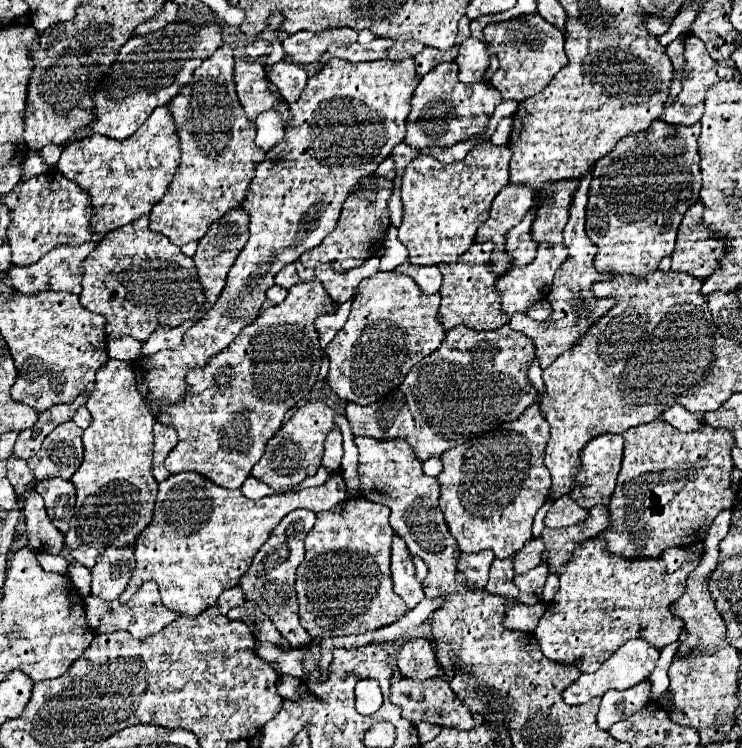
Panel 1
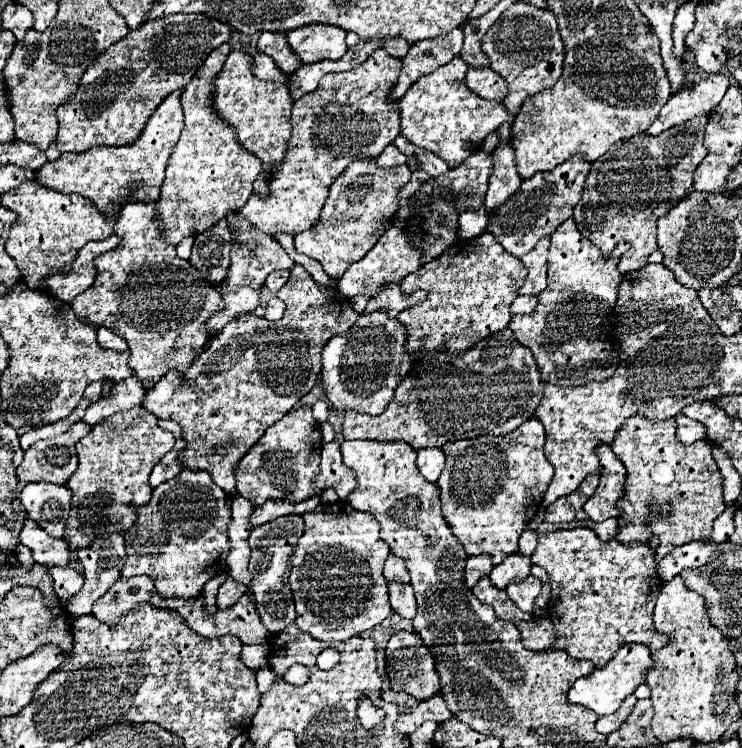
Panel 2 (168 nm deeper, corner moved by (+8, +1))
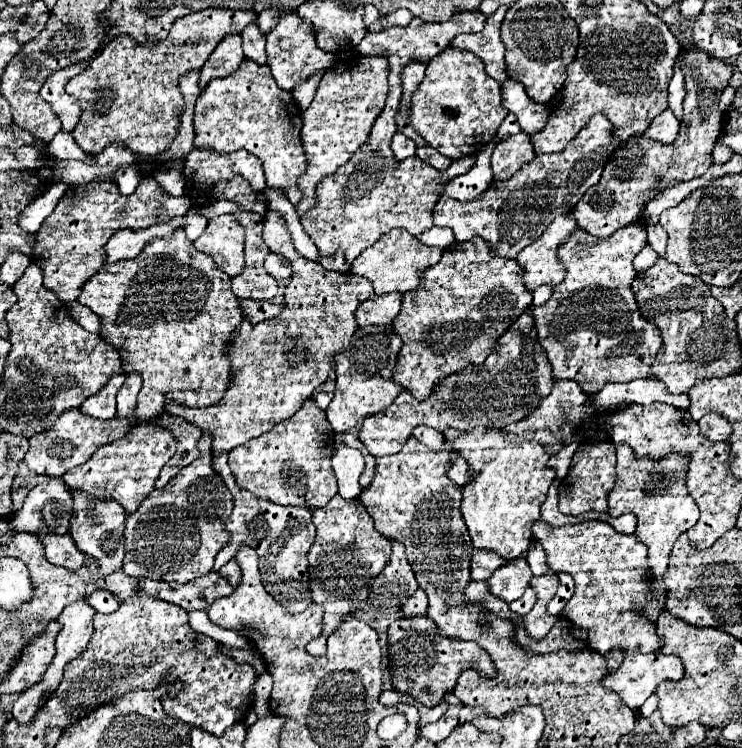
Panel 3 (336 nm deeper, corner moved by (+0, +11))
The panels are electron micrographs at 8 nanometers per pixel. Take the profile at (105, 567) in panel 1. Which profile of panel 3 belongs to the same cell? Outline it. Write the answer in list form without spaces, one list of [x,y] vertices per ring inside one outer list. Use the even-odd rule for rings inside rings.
[[[73,491],[73,515],[69,535],[77,547],[99,561],[99,577],[107,577],[121,569],[125,557],[125,511],[115,501],[91,501],[83,493]]]

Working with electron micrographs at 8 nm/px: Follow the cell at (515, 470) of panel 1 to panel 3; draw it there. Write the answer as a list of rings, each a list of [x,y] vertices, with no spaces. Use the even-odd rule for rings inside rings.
[[[477,427],[471,431],[449,431],[445,433],[445,441],[457,449],[471,469],[469,481],[461,487],[461,515],[473,547],[491,549],[507,561],[521,557],[533,537],[531,527],[539,519],[547,489],[555,479],[555,469],[547,465],[551,453],[533,439],[511,441],[501,429]]]

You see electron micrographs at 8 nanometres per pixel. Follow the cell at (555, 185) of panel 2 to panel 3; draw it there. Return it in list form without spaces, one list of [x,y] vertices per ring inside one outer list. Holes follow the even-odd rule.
[[[595,115],[563,153],[537,155],[511,179],[493,181],[477,201],[461,203],[451,197],[441,197],[433,209],[435,225],[451,227],[457,241],[469,241],[471,237],[481,235],[491,243],[491,249],[497,255],[515,259],[523,247],[541,237],[557,215],[573,211],[583,193],[599,181],[615,145],[617,141],[611,141],[611,123],[607,123],[603,115]]]

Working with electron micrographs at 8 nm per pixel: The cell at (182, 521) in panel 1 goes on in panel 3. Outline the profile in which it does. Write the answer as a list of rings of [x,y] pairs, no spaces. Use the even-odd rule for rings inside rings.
[[[203,435],[199,439],[199,459],[191,465],[183,467],[163,489],[155,489],[135,513],[127,515],[127,529],[125,529],[125,561],[123,571],[131,577],[149,577],[161,581],[177,581],[187,583],[193,581],[213,569],[215,555],[227,545],[231,533],[225,529],[225,521],[231,515],[233,499],[227,485],[215,473],[211,465],[211,437]]]

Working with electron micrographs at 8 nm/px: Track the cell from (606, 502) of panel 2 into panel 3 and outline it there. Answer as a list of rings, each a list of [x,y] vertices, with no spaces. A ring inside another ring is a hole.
[[[615,445],[617,449],[617,479],[613,489],[607,495],[609,515],[619,517],[623,513],[633,513],[637,517],[635,535],[649,549],[649,565],[655,577],[661,577],[667,569],[673,541],[687,529],[691,529],[699,519],[699,507],[687,493],[685,473],[687,473],[687,457],[671,453],[663,457],[663,461],[637,459],[629,445]]]

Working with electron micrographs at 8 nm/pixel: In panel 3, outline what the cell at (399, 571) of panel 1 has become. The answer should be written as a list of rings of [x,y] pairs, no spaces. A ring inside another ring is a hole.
[[[417,589],[415,595],[411,595],[407,599],[407,603],[403,605],[403,613],[405,617],[419,617],[419,615],[425,615],[425,609],[427,609],[427,595],[423,589]]]

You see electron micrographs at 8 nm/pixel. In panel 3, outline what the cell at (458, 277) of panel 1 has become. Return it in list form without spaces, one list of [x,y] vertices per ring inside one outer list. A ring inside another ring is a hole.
[[[483,237],[455,241],[443,251],[439,265],[421,273],[419,289],[403,295],[401,311],[393,319],[393,329],[403,339],[395,381],[417,399],[427,399],[443,377],[469,363],[483,363],[493,343],[531,307],[531,299],[525,287],[525,269],[515,259],[495,255]]]

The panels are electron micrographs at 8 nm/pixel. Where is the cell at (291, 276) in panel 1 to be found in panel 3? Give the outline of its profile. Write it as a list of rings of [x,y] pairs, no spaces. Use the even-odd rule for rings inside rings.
[[[269,253],[265,259],[265,271],[273,277],[273,279],[289,279],[291,277],[291,265],[285,257],[277,255],[277,253]]]

